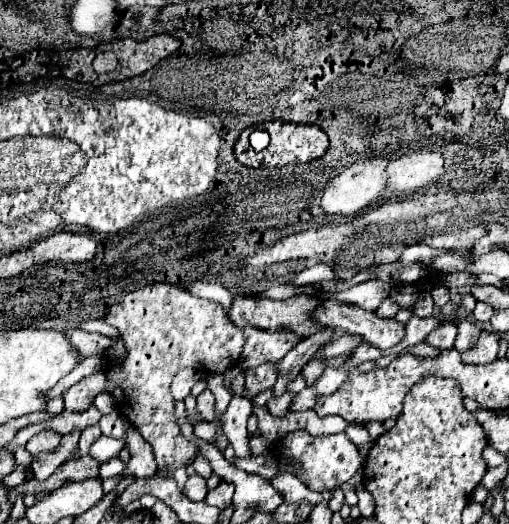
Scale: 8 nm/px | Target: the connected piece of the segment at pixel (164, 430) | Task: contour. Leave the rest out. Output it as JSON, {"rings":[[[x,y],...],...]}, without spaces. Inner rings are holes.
{"rings":[[[167,282],[149,284],[129,292],[107,312],[105,322],[115,330],[121,330],[121,340],[127,346],[123,372],[113,376],[113,380],[105,378],[105,370],[83,378],[63,394],[65,410],[81,412],[93,404],[97,394],[113,392],[127,420],[151,444],[157,474],[161,478],[173,478],[175,470],[189,468],[195,458],[195,446],[179,432],[173,416],[175,400],[169,392],[169,384],[183,368],[203,368],[205,372],[221,374],[227,366],[235,366],[241,358],[245,334],[235,324],[229,324],[231,320],[227,320],[221,304],[199,298],[185,288]]]}

